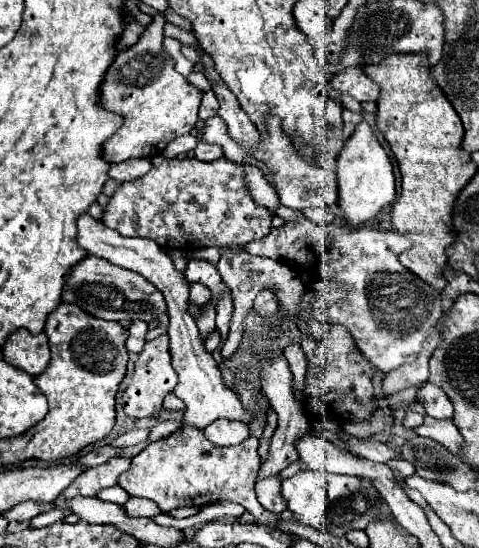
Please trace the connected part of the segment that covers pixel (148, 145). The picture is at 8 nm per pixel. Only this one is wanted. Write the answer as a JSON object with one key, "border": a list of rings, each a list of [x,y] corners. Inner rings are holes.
{"border":[[[156,17],[138,39],[138,45],[122,49],[122,53],[116,55],[100,87],[102,105],[124,117],[124,125],[104,143],[104,155],[112,163],[132,157],[152,159],[160,155],[174,137],[186,135],[196,127],[198,105],[204,91],[186,81],[184,75],[176,73],[174,59],[164,51],[162,37],[160,17]]]}

